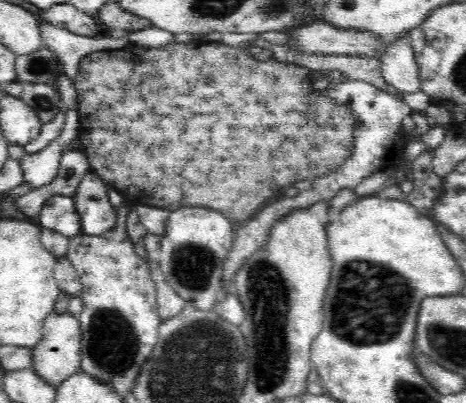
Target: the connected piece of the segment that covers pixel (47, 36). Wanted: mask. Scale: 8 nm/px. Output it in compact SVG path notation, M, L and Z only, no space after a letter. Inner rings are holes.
M42 17L37 18L40 24L40 34L43 44L56 53L61 64L63 64L63 73L73 80L78 74L79 61L90 52L96 52L106 49L120 49L126 47L129 43L127 34L114 36L118 32L110 32L110 36L101 33L96 36L80 36L70 32L65 28L54 26Z

